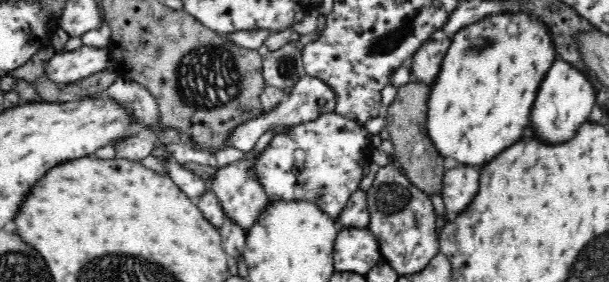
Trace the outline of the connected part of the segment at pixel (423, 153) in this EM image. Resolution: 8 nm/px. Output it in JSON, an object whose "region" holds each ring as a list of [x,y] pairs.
{"region":[[[409,82],[397,89],[394,101],[388,106],[386,117],[386,130],[394,144],[394,156],[402,163],[403,174],[418,190],[427,197],[436,194],[443,196],[445,186],[444,174],[447,170],[443,167],[443,159],[432,148],[431,141],[427,138],[426,114],[428,101],[428,87],[415,82]]]}

